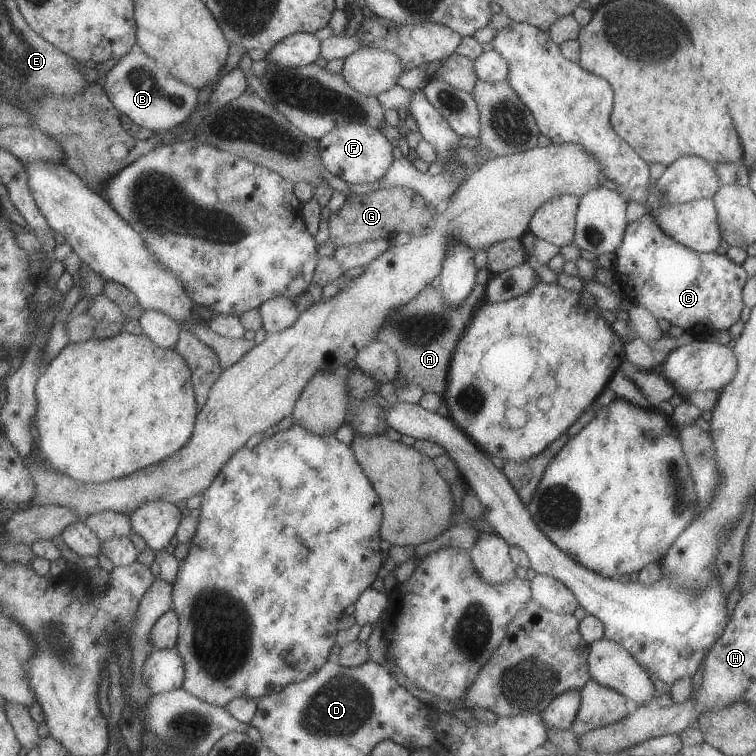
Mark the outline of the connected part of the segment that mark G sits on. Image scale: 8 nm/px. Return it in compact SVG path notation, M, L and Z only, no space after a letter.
M408 187L381 188L365 196L352 195L339 211L331 213L330 240L339 248L367 240L395 240L400 233L409 234L410 238L425 235L438 210L430 208L421 194Z

